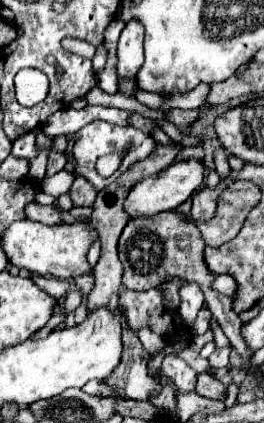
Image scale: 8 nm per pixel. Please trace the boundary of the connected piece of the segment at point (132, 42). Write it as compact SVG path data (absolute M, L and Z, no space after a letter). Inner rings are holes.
M136 20L126 22L118 40L118 74L122 78L134 78L136 72L140 70L140 64L144 62L142 40L144 26Z

